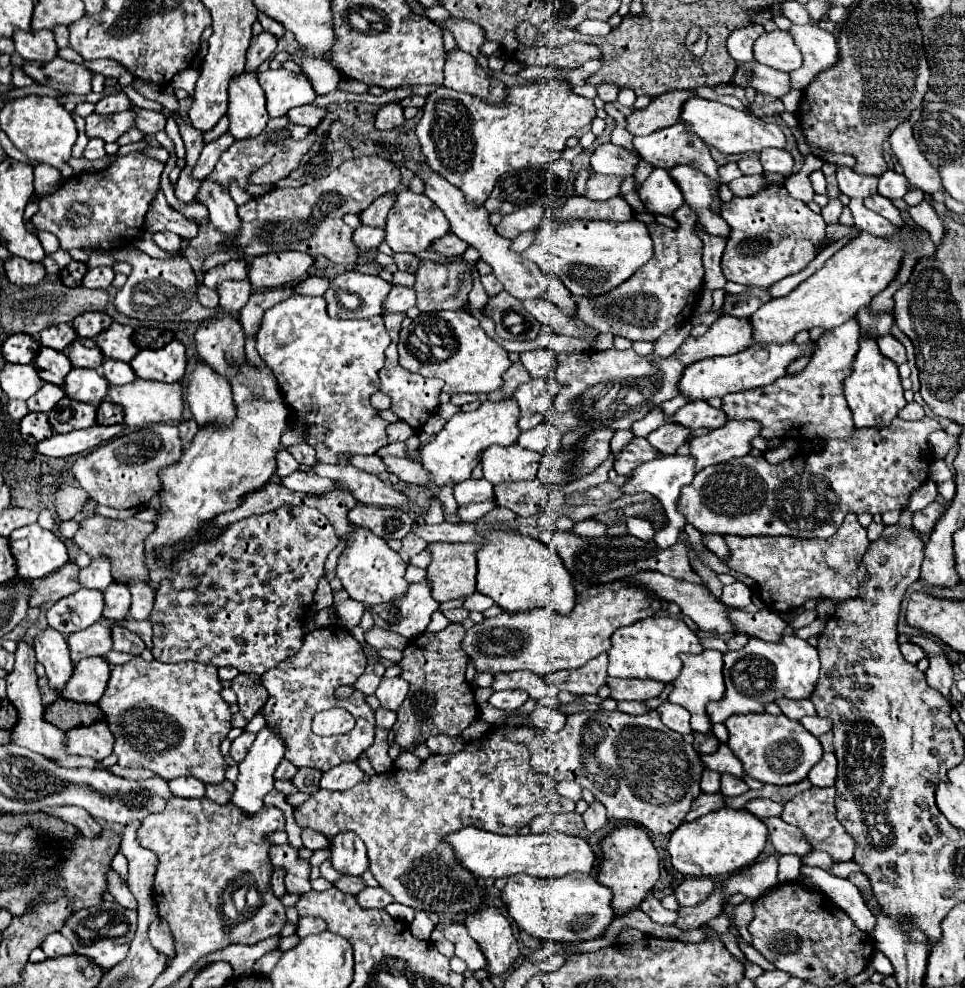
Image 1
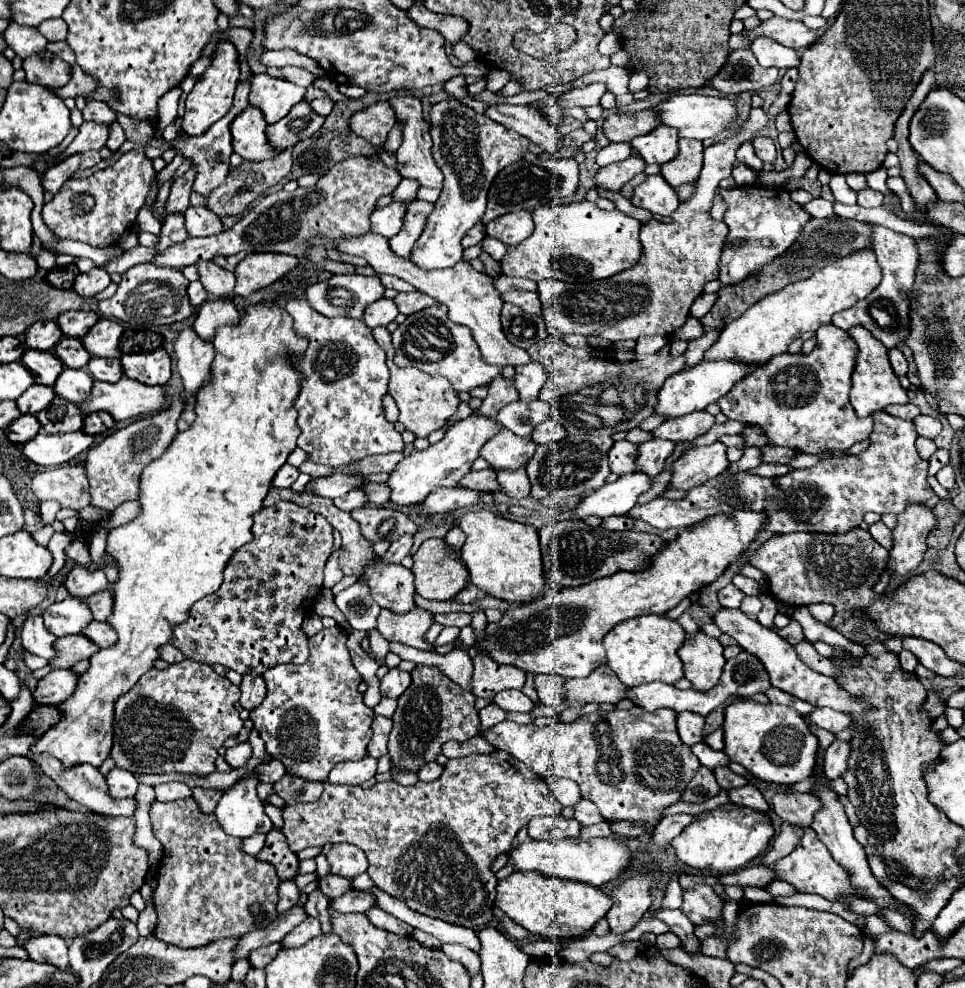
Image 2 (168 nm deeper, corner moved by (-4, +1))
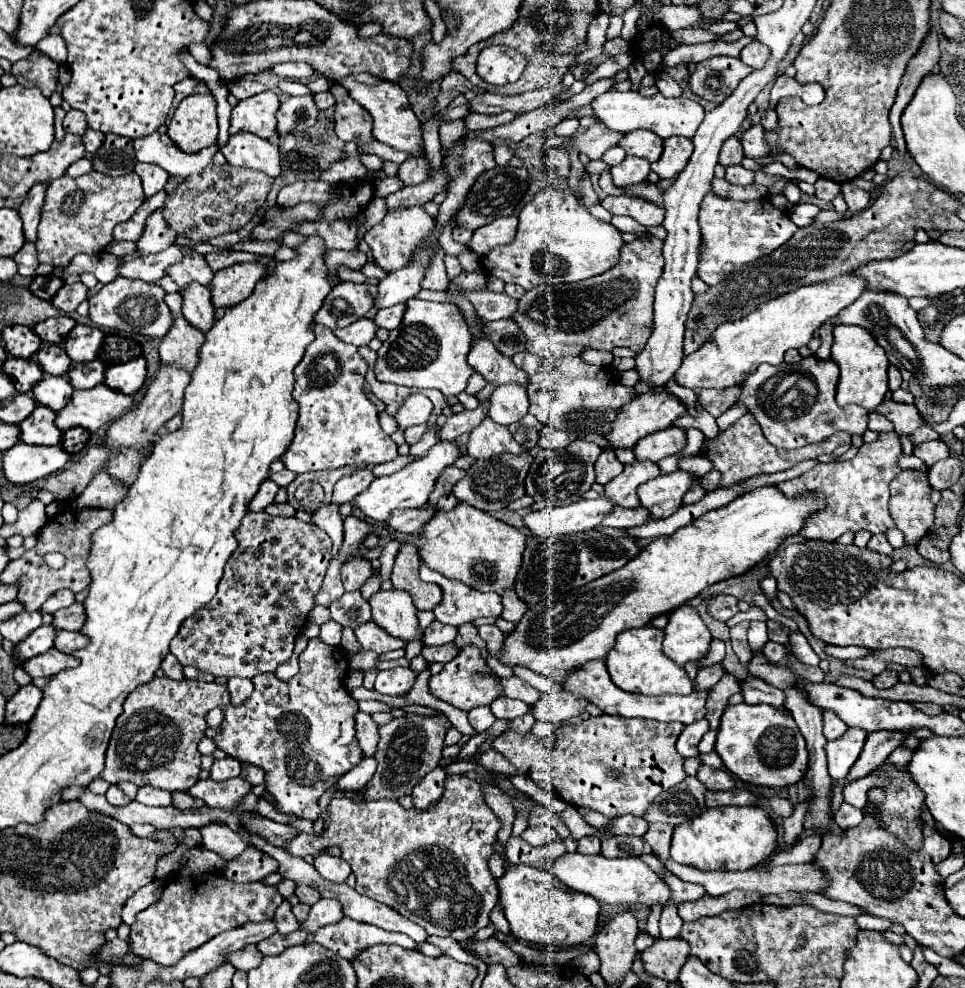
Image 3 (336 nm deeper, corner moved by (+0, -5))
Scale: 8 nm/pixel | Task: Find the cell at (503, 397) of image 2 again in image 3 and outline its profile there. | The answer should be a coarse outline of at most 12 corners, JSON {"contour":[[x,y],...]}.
{"contour":[[488,402],[476,410],[450,416],[438,432],[440,440],[468,434],[486,416]]}

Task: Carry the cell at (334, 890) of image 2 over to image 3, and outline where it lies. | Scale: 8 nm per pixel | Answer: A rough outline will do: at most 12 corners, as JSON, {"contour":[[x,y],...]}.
{"contour":[[296,886],[294,894],[310,906],[320,900],[312,886]]}

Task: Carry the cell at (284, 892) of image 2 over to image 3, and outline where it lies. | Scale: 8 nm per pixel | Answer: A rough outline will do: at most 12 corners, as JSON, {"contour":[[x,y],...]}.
{"contour":[[288,902],[276,910],[274,920],[280,934],[300,928]]}

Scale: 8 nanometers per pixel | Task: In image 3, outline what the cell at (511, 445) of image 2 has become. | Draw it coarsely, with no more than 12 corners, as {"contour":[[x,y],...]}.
{"contour":[[488,416],[470,432],[466,452],[472,458],[522,454],[506,426]]}

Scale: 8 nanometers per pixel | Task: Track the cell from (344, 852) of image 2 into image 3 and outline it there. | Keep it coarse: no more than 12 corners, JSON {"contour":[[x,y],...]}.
{"contour":[[322,854],[314,868],[328,882],[340,884],[350,876],[344,858]]}

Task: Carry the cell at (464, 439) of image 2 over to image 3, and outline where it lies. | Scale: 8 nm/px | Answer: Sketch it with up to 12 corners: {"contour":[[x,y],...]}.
{"contour":[[438,442],[400,472],[376,478],[352,506],[374,522],[428,502],[438,472],[460,456]]}

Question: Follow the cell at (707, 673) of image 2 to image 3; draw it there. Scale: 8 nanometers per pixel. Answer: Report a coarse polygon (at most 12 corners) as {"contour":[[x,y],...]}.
{"contour":[[690,604],[672,610],[662,652],[680,666],[704,658],[710,630]]}

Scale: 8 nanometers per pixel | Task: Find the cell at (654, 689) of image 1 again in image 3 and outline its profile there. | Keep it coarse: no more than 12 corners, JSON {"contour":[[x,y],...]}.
{"contour":[[566,690],[542,694],[532,706],[536,720],[560,724],[580,716],[586,698]]}

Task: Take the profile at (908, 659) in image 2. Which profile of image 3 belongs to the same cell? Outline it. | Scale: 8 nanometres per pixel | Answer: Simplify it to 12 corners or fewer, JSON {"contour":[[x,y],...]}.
{"contour":[[884,670],[874,676],[872,684],[880,690],[898,682],[898,672]]}

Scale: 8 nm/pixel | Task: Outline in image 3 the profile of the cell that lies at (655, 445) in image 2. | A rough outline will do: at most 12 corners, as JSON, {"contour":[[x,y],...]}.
{"contour":[[634,462],[604,486],[622,508],[638,508],[636,488],[658,474],[652,462]]}

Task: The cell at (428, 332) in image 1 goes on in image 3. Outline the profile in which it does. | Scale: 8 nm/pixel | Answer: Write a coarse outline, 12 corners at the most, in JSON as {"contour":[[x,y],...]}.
{"contour":[[412,298],[376,378],[456,396],[468,326],[454,304]]}

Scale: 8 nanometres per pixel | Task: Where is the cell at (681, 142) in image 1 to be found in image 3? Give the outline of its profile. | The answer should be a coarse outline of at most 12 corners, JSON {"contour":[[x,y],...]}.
{"contour":[[648,130],[626,132],[618,142],[626,154],[656,162],[662,138]]}

